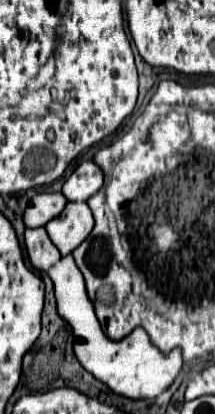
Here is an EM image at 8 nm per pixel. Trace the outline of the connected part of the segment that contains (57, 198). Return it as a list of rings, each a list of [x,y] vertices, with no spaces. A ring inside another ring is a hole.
[[[60,191],[58,193],[36,193],[24,211],[24,225],[44,227],[50,219],[62,213],[66,203],[68,199]]]

